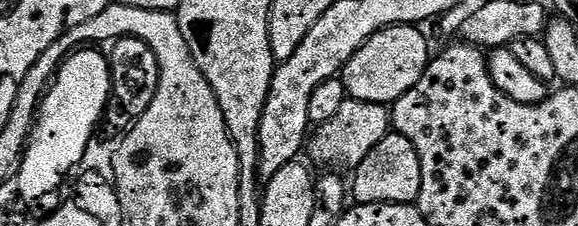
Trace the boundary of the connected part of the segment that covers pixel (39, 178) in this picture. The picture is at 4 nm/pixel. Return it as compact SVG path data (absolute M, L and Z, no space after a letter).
M95 48L72 51L60 63L52 81L52 88L44 93L37 111L36 121L28 135L24 155L17 173L21 176L22 197L35 206L51 202L51 190L59 185L63 170L83 151L83 142L94 138L95 126L112 95L108 57Z

